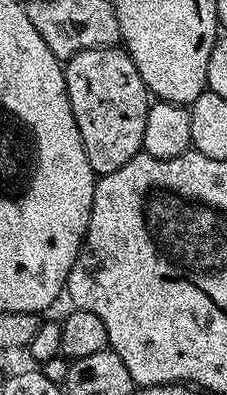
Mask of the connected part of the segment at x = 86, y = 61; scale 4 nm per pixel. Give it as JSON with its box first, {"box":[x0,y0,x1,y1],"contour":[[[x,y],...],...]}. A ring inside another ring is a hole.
{"box":[63,47,151,175],"contour":[[[114,47],[79,51],[70,61],[64,62],[63,68],[71,111],[75,115],[83,147],[87,151],[87,163],[91,163],[94,174],[97,175],[119,171],[123,163],[130,161],[136,153],[142,152],[143,127],[147,127],[147,111],[151,104],[150,91],[143,83],[135,63],[124,48]]]}

